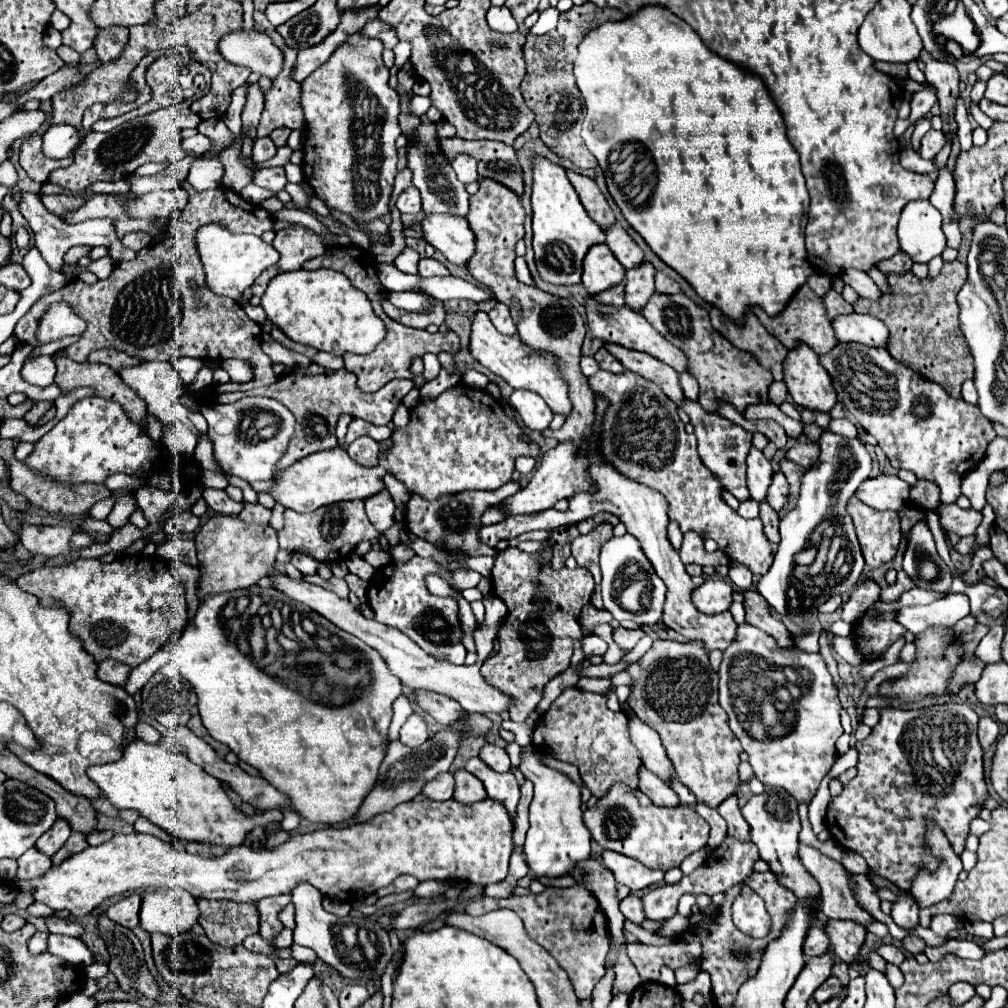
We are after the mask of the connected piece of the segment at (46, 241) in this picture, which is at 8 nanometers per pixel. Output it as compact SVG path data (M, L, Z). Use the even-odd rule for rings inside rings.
M26 192L22 194L22 200L20 200L20 212L24 214L24 218L28 220L30 228L34 230L36 234L36 246L42 254L42 258L46 260L46 264L60 272L62 268L62 256L68 252L68 248L72 246L78 246L78 244L86 244L86 246L108 246L110 248L110 256L118 262L118 256L120 256L120 250L124 248L122 242L116 238L116 232L114 232L114 226L112 222L108 220L86 220L82 224L66 224L62 222L56 214L50 214L44 204L40 202L40 198L36 194Z

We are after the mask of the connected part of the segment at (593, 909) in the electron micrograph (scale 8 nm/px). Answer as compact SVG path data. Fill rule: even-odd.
M580 886L574 888L548 888L542 894L528 894L528 896L510 896L504 900L488 898L488 896L476 896L466 906L464 912L472 916L486 914L496 908L508 908L514 910L524 926L528 936L538 942L546 952L550 952L556 962L566 970L574 992L580 1000L586 1000L592 996L594 986L598 980L606 974L606 954L608 954L608 930L606 930L606 918L604 912L598 906L598 900Z

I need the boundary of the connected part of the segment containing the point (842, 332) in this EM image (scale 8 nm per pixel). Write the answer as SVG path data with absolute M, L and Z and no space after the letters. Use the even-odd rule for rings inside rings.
M840 314L832 320L832 328L840 342L862 342L870 346L886 346L888 328L870 314Z

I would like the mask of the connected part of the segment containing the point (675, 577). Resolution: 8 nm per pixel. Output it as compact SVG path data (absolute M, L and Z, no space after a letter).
M598 394L596 396L596 412L594 412L594 436L592 436L592 444L590 444L590 478L594 482L594 492L582 492L582 494L576 494L570 498L570 508L568 512L558 512L554 508L550 510L544 510L540 514L530 514L528 518L506 518L498 524L492 524L492 526L482 526L478 530L478 536L480 536L480 542L490 546L490 548L496 548L498 540L512 540L516 536L520 536L522 532L530 532L530 530L554 530L558 526L564 526L564 524L576 524L584 518L590 518L594 516L596 512L612 512L620 518L620 522L628 528L630 534L634 534L640 544L644 546L644 554L650 558L656 574L664 580L668 592L666 592L666 604L664 604L664 624L676 632L680 632L682 636L686 636L688 640L700 640L706 650L714 650L714 648L720 648L724 650L734 634L736 634L736 622L732 617L729 610L719 614L702 614L694 608L692 600L690 600L690 594L696 586L700 586L704 582L704 578L692 578L688 572L686 572L686 566L684 562L680 560L678 556L678 550L670 544L668 540L668 534L666 534L666 528L668 528L668 502L666 498L658 492L658 490L652 490L650 486L646 484L640 484L632 478L626 478L624 474L620 474L610 462L606 462L606 458L600 454L600 426L604 422L604 414L608 410L610 402Z

